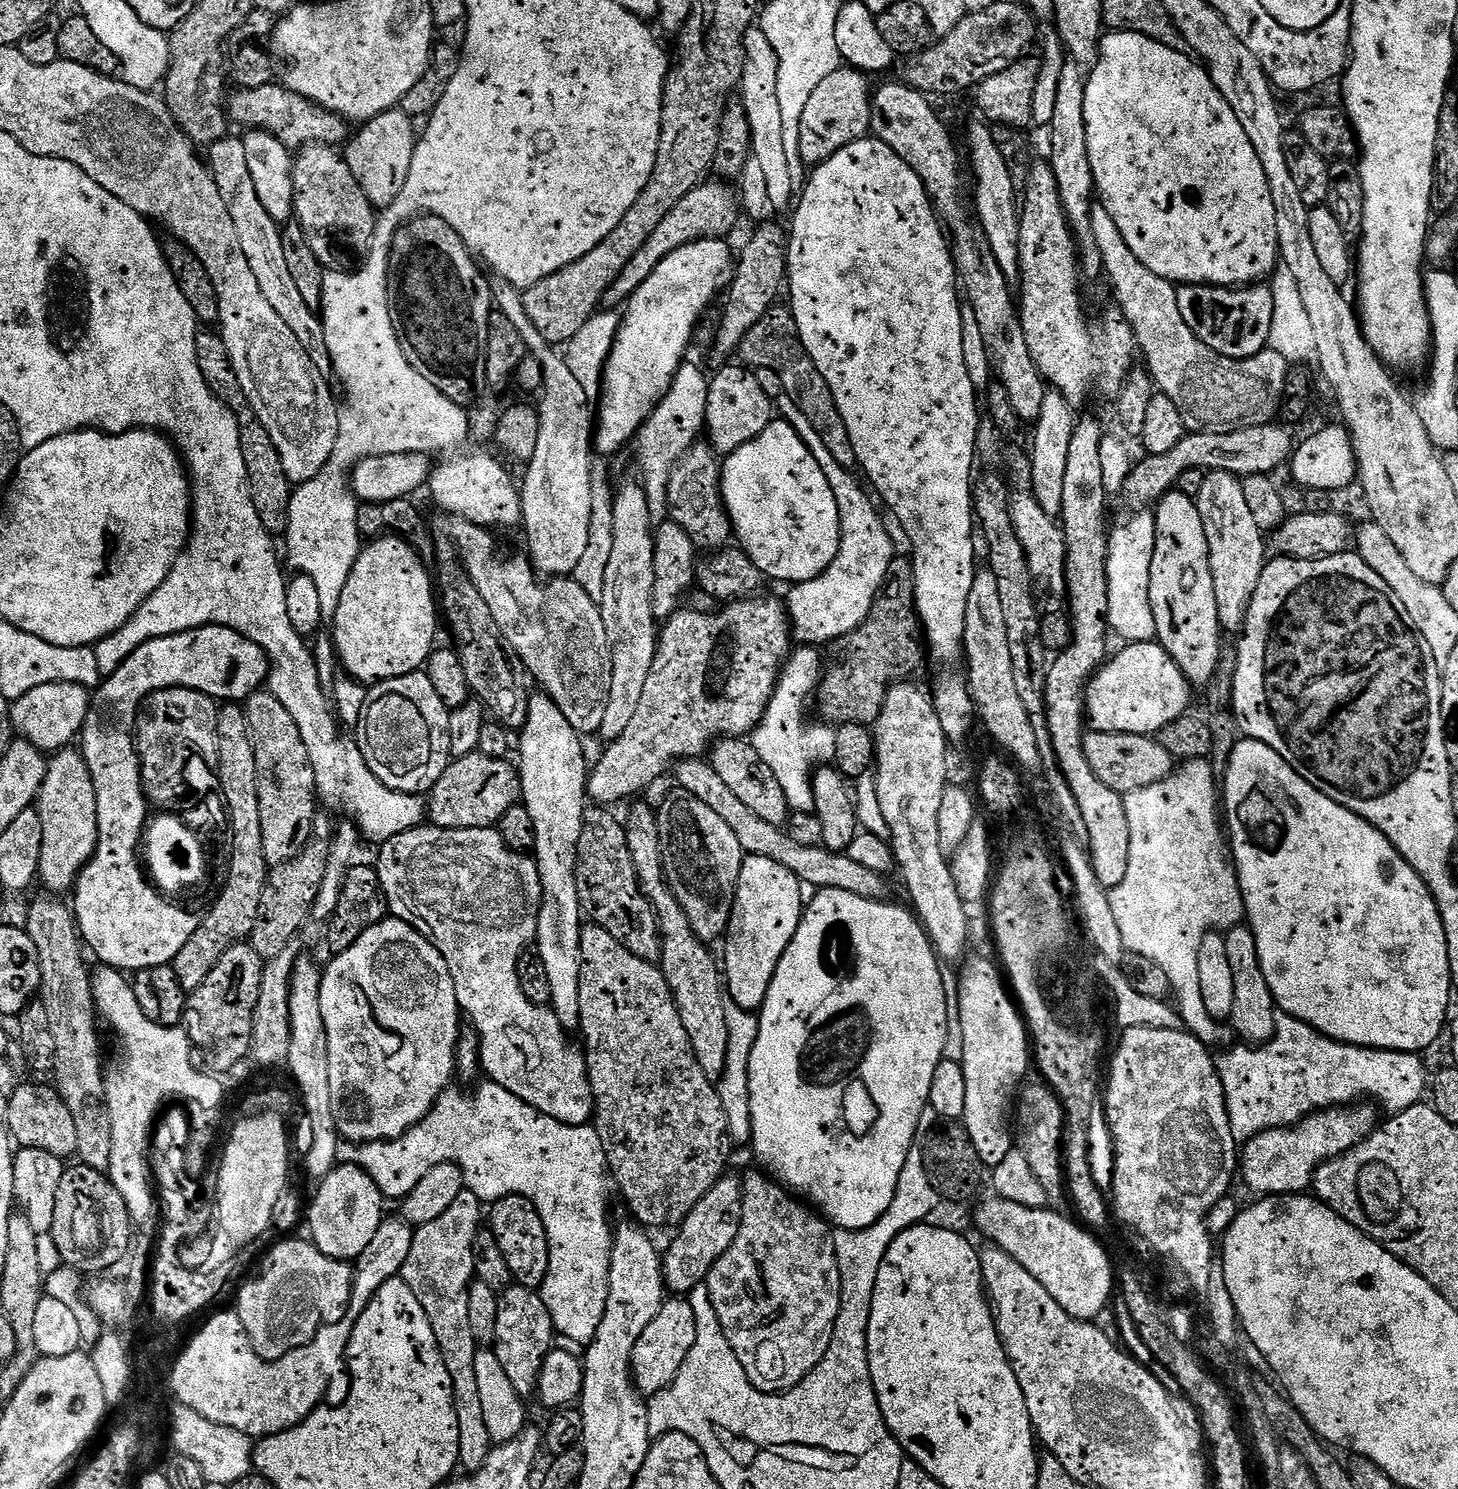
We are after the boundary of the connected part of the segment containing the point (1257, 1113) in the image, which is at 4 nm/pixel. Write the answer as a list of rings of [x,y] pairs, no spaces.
[[[1283,1014],[1276,1017],[1276,1032],[1272,1039],[1266,1044],[1259,1046],[1240,1046],[1244,1048],[1229,1047],[1216,1060],[1216,1071],[1222,1078],[1222,1086],[1224,1087],[1224,1097],[1226,1098],[1226,1110],[1230,1118],[1230,1126],[1232,1133],[1237,1142],[1247,1142],[1252,1137],[1257,1136],[1260,1132],[1265,1132],[1271,1128],[1291,1128],[1300,1123],[1305,1116],[1311,1116],[1313,1112],[1319,1112],[1322,1108],[1334,1108],[1337,1106],[1348,1106],[1353,1102],[1360,1102],[1367,1098],[1369,1101],[1375,1102],[1381,1109],[1385,1108],[1385,1113],[1395,1114],[1406,1110],[1410,1106],[1421,1103],[1425,1099],[1426,1089],[1430,1084],[1429,1073],[1424,1073],[1424,1064],[1420,1061],[1421,1057],[1415,1052],[1388,1052],[1385,1048],[1359,1048],[1353,1044],[1343,1044],[1337,1040],[1331,1040],[1329,1036],[1324,1036],[1317,1028],[1312,1028],[1306,1022],[1302,1022],[1293,1016]]]

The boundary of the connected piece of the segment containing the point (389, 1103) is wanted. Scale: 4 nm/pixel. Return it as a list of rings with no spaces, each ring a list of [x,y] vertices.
[[[385,918],[374,927],[367,928],[358,938],[358,942],[350,946],[350,950],[333,955],[331,959],[328,968],[326,964],[320,977],[320,1010],[326,1028],[330,1106],[337,1133],[345,1141],[354,1144],[372,1144],[375,1140],[396,1140],[402,1134],[406,1134],[406,1130],[414,1127],[434,1106],[438,1094],[442,1094],[445,1088],[453,1083],[456,1071],[456,1043],[462,1031],[462,1013],[454,990],[454,978],[450,978],[446,958],[442,958],[437,948],[421,932],[395,918]]]

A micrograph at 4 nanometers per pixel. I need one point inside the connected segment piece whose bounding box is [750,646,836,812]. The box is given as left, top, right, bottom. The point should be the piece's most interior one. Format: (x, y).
(792, 748)

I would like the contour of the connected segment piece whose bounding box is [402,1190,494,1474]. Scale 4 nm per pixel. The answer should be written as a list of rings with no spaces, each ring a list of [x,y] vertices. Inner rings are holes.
[[[462,1191],[458,1198],[438,1218],[419,1225],[413,1231],[410,1254],[402,1269],[402,1278],[414,1290],[414,1298],[422,1302],[430,1326],[434,1326],[434,1338],[438,1338],[438,1350],[446,1370],[450,1373],[454,1410],[458,1418],[459,1467],[465,1473],[477,1472],[486,1462],[493,1448],[482,1415],[482,1401],[478,1395],[478,1381],[474,1379],[474,1358],[478,1345],[474,1330],[470,1330],[470,1306],[468,1286],[476,1274],[474,1262],[474,1238],[480,1233],[480,1208],[482,1201],[470,1191]]]

